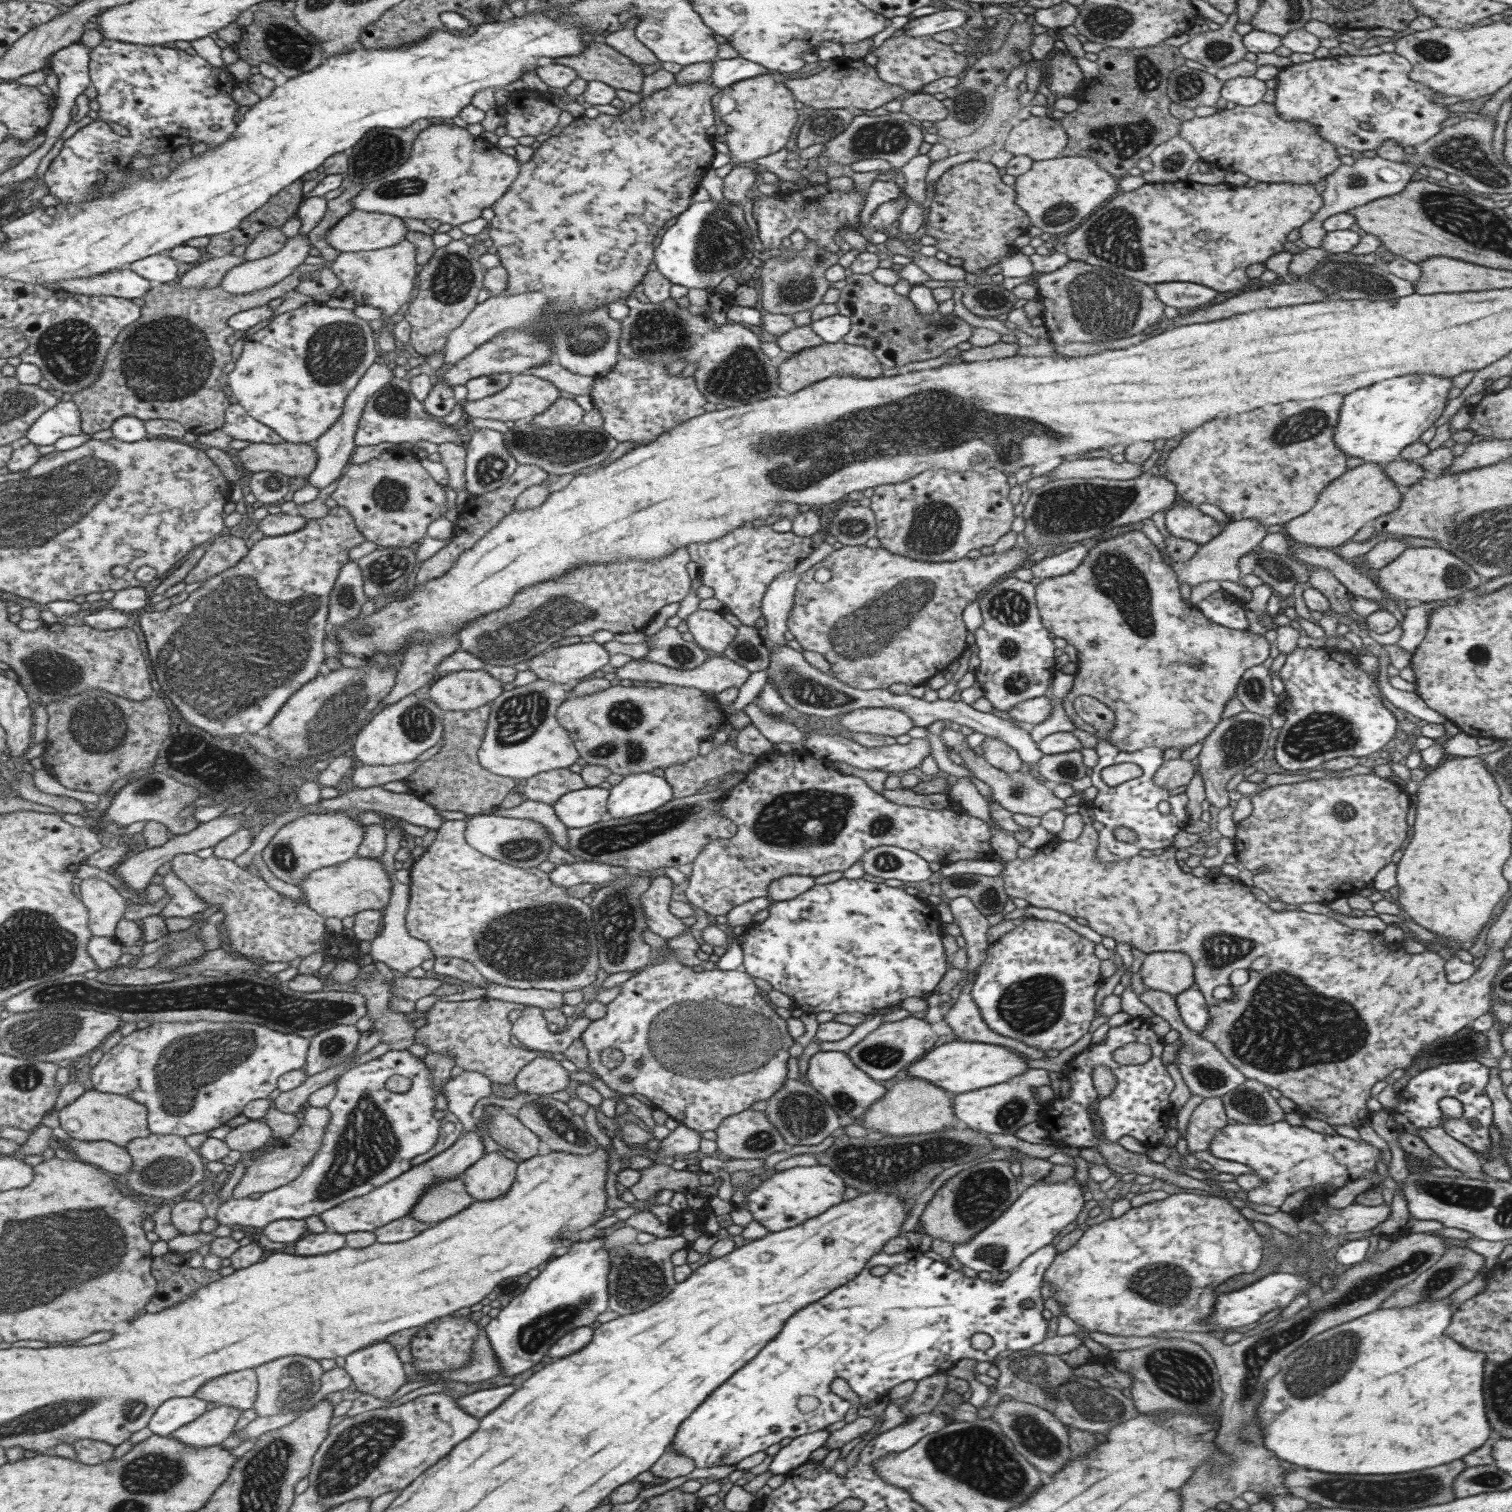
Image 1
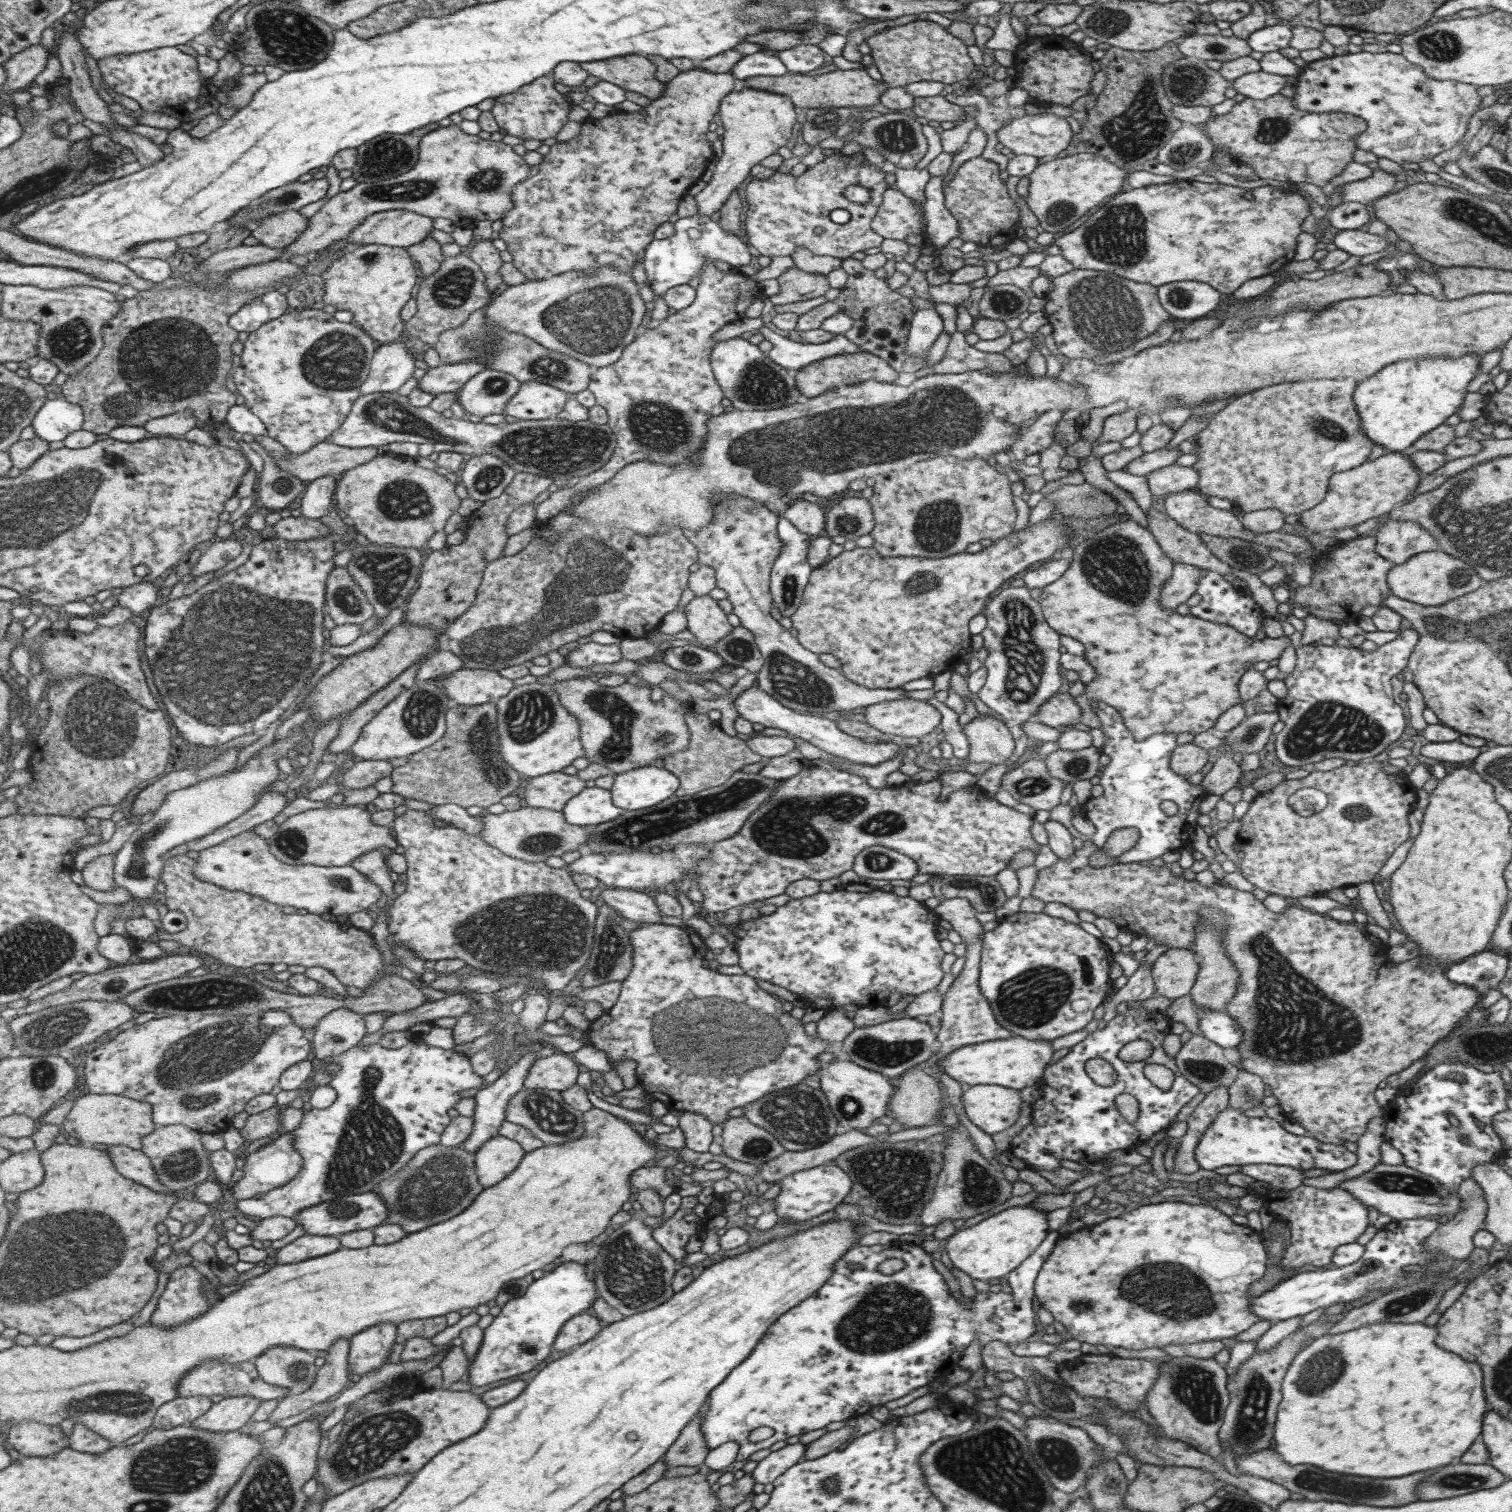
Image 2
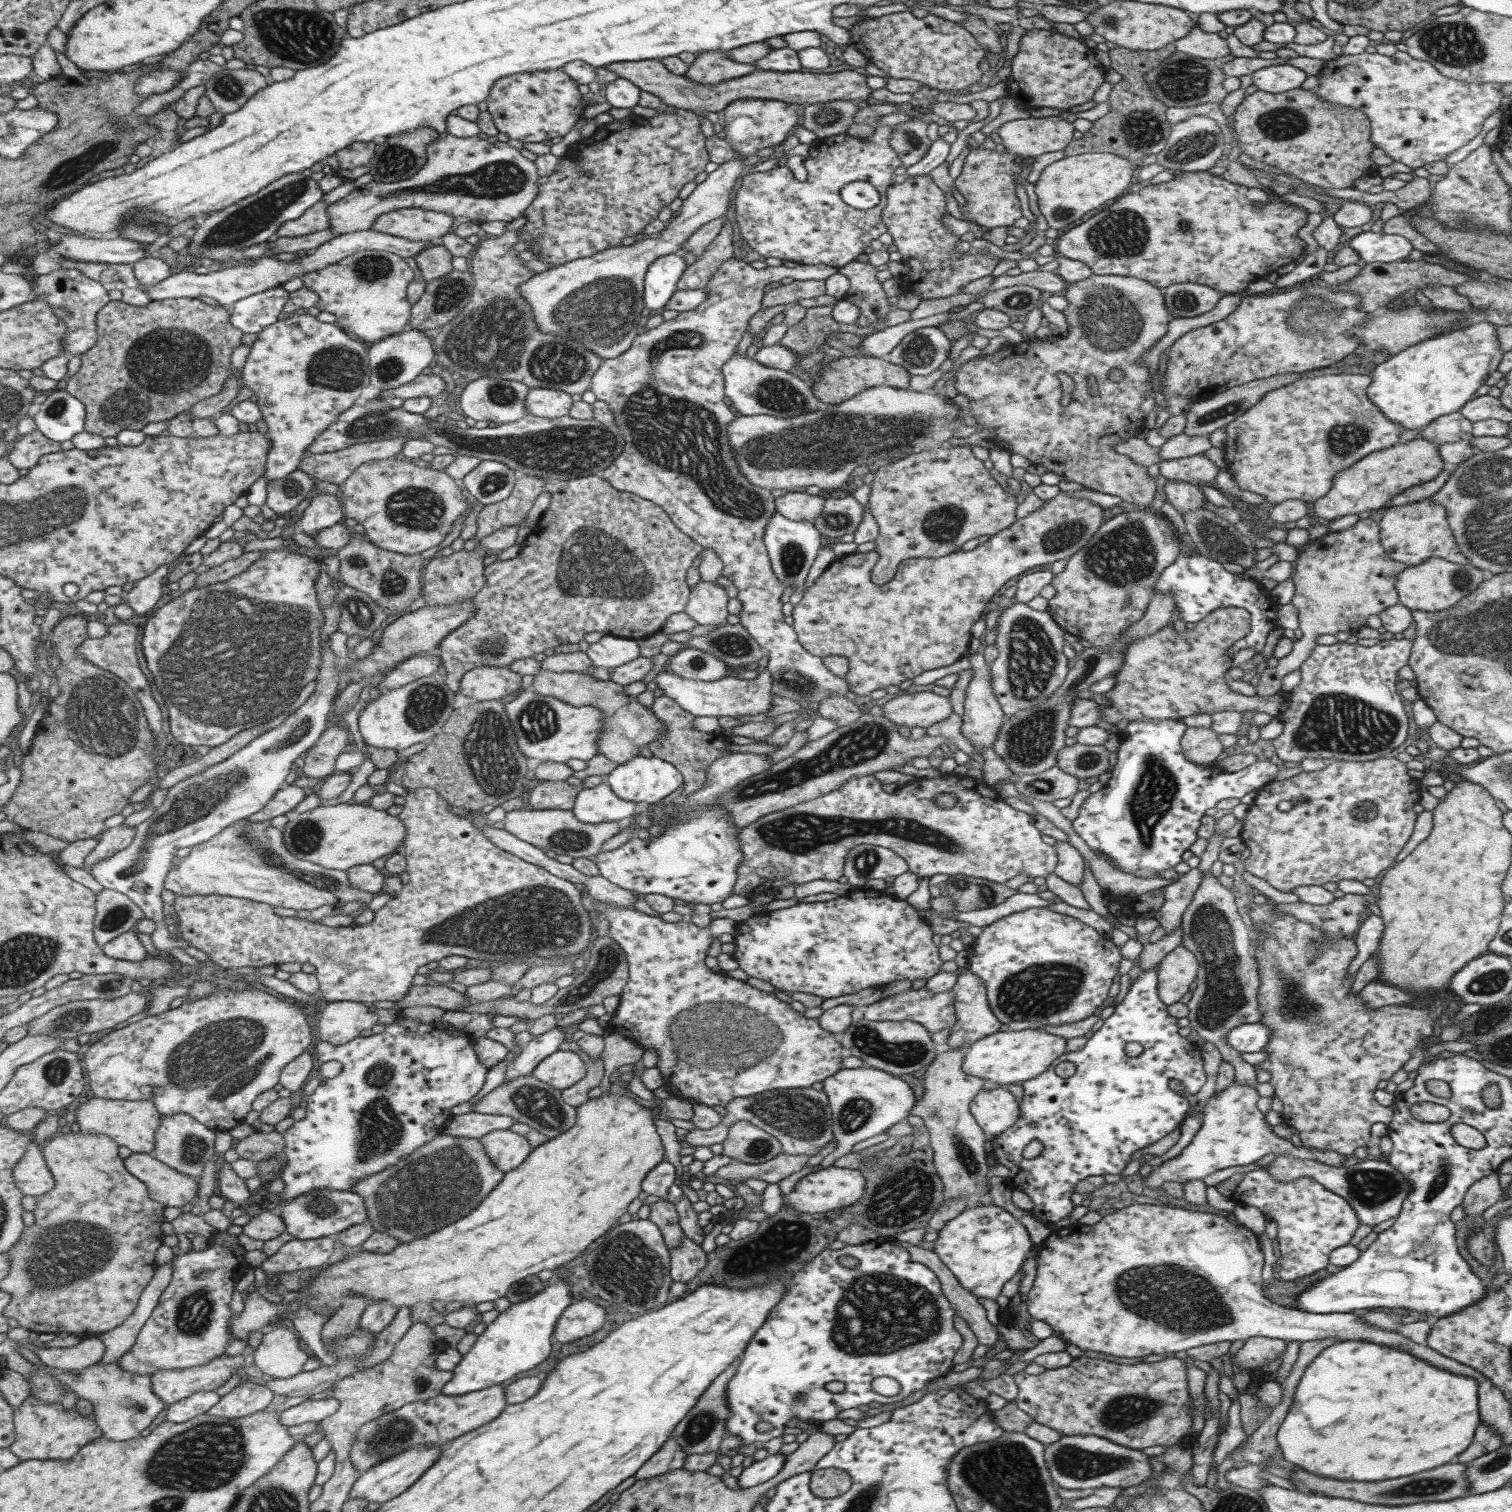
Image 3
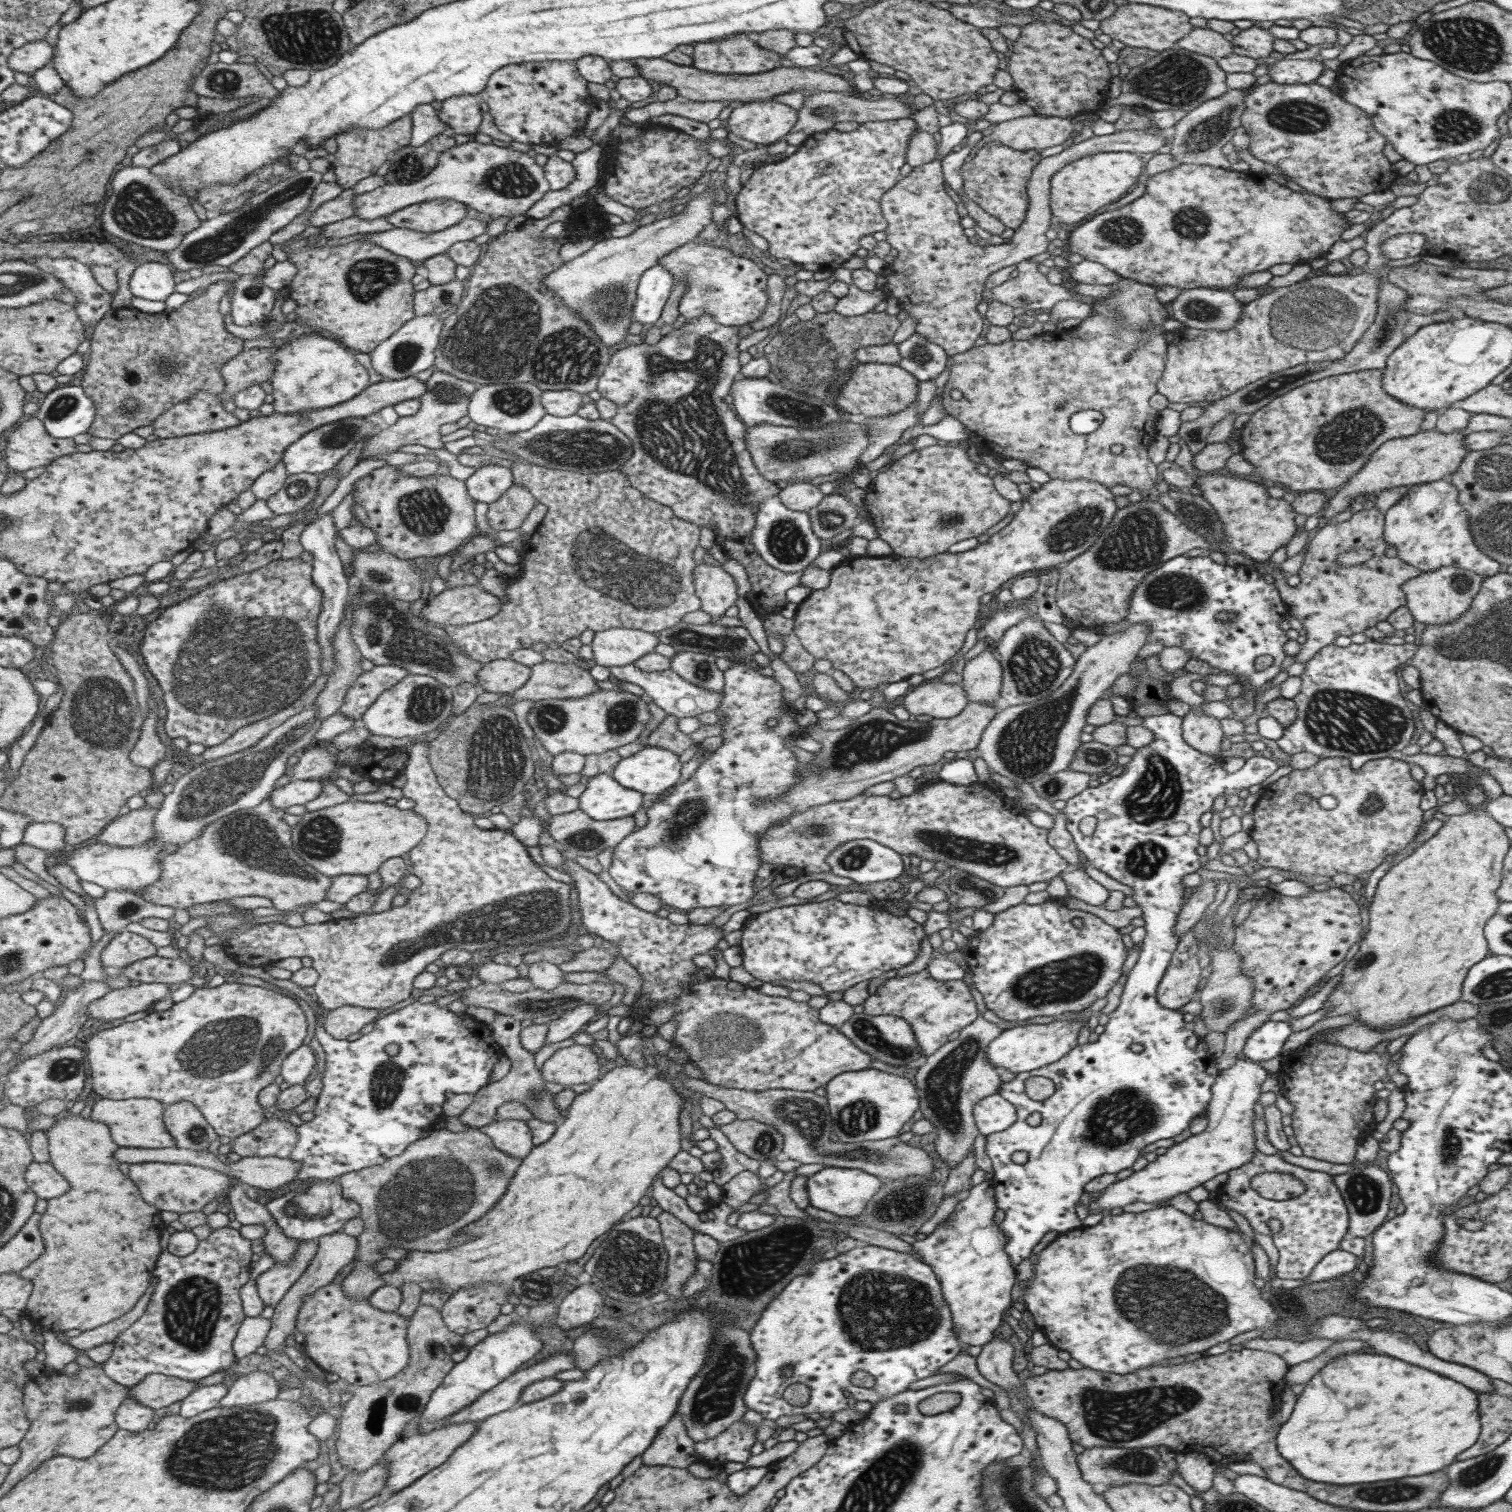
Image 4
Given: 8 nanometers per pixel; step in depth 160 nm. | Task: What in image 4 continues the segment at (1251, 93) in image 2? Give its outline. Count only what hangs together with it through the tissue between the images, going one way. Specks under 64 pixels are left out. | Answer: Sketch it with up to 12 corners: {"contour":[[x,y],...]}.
{"contour":[[1281,59],[1267,66],[1275,84],[1312,83],[1321,59]]}

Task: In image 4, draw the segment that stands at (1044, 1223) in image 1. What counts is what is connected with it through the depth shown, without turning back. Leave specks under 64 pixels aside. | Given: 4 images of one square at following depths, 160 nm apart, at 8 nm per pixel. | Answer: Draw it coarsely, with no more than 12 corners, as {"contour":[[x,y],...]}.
{"contour":[[990,1184],[971,1187],[914,1253],[961,1345],[981,1347],[1016,1274]]}

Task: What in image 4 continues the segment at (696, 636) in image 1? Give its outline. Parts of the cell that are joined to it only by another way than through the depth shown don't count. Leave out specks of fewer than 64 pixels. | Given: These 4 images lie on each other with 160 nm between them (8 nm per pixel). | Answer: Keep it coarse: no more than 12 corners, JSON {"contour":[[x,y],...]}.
{"contour":[[704,562],[691,573],[698,610],[715,619],[738,597],[721,565]]}

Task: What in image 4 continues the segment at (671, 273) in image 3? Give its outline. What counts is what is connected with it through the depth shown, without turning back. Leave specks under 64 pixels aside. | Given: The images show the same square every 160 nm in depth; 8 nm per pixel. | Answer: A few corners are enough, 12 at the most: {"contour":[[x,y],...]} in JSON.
{"contour":[[661,266],[637,282],[631,322],[657,322],[674,283]]}

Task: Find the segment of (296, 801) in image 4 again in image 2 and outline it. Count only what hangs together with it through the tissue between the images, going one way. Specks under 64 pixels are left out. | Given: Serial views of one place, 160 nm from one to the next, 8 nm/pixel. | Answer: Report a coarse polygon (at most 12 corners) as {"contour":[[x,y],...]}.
{"contour":[[267,792],[255,808],[165,857],[199,853],[273,818],[289,804],[283,793]]}

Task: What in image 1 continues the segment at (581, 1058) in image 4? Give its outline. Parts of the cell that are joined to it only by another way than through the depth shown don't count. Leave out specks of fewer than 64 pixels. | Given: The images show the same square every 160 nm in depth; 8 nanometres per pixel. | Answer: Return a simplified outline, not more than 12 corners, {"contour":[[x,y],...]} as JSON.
{"contour":[[544,1055],[522,1066],[510,1088],[549,1095],[567,1074]]}

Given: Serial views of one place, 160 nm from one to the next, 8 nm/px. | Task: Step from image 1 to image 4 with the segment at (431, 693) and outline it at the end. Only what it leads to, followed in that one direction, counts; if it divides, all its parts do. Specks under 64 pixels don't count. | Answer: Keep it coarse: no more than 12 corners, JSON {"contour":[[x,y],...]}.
{"contour":[[511,659],[482,664],[477,683],[485,692],[510,695],[531,676]]}

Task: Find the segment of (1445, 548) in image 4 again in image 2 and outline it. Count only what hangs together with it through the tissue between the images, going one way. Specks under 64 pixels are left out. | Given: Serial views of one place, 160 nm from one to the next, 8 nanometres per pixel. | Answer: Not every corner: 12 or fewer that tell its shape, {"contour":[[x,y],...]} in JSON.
{"contour":[[1382,519],[1374,551],[1393,565],[1439,551],[1415,520]]}

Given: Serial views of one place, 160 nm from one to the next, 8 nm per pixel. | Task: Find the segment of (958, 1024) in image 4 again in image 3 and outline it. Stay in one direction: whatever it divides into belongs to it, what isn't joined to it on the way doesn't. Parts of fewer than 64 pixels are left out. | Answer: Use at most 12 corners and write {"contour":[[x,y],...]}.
{"contour":[[907,989],[868,1004],[863,1019],[911,1020],[928,1034],[956,1022],[950,990]]}

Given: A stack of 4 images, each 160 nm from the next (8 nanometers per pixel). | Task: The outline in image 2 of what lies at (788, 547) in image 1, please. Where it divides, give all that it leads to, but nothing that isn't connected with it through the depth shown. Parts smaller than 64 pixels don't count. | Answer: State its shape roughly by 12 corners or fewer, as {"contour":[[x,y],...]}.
{"contour":[[715,494],[681,528],[764,658],[756,685],[821,717],[905,700],[828,668],[770,615],[778,511]]}

